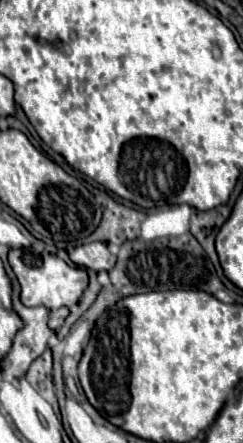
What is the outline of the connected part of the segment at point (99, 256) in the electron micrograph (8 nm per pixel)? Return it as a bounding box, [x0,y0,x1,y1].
[70,242,116,270]

